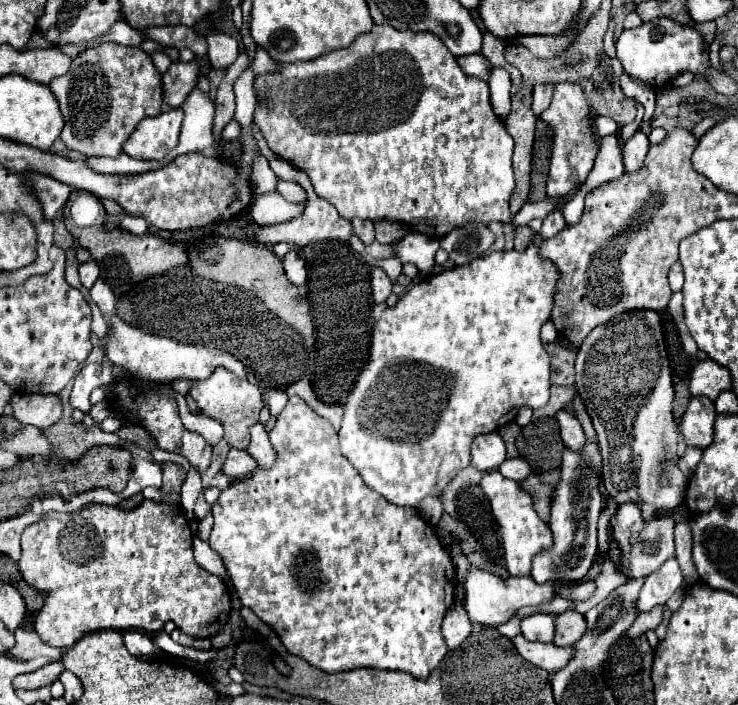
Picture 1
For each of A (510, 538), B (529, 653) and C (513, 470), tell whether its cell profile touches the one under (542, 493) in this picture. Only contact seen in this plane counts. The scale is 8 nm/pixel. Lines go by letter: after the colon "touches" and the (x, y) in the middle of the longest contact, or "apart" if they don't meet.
A: touches (534, 502)
B: apart
C: touches (527, 477)

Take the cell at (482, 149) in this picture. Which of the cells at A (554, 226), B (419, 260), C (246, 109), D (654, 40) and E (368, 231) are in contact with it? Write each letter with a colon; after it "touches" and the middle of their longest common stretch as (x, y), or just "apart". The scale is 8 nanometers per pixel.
A: touches (550, 211)
B: touches (424, 233)
C: touches (254, 89)
D: apart
E: touches (363, 218)

